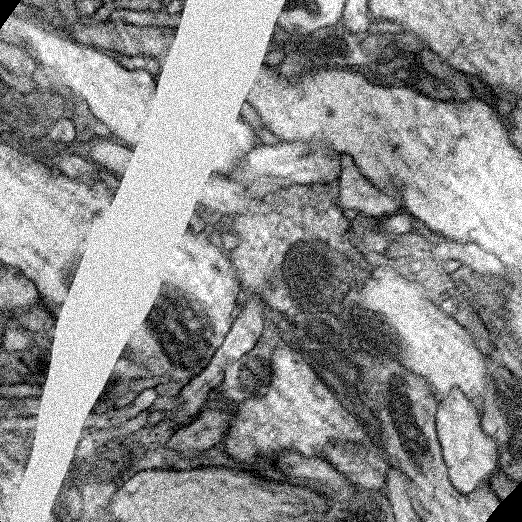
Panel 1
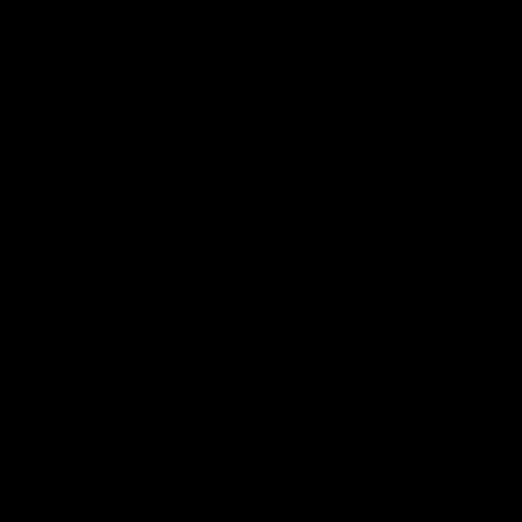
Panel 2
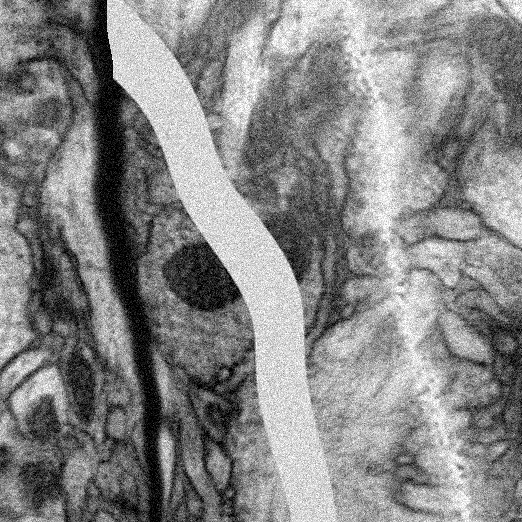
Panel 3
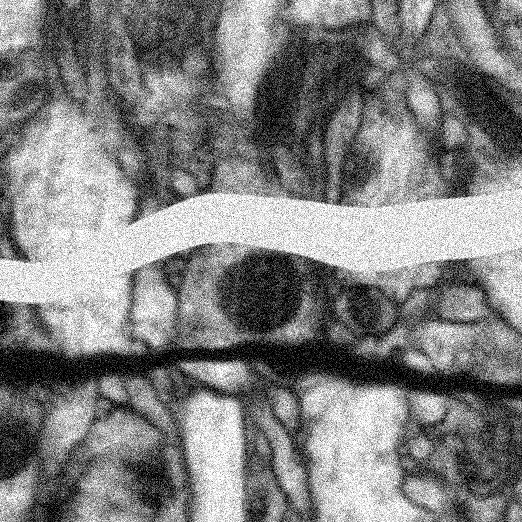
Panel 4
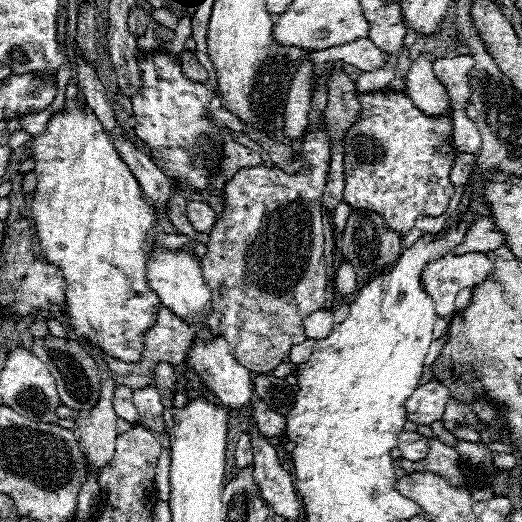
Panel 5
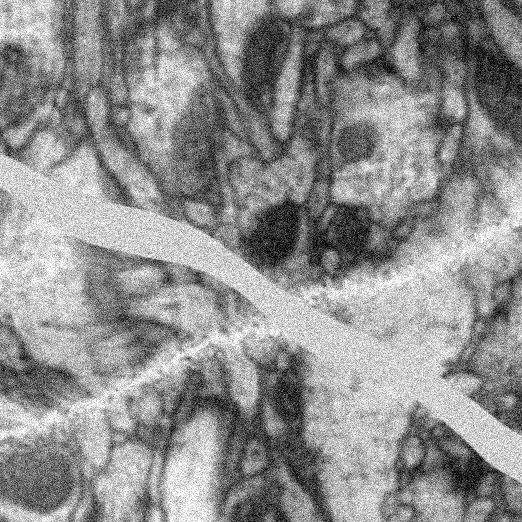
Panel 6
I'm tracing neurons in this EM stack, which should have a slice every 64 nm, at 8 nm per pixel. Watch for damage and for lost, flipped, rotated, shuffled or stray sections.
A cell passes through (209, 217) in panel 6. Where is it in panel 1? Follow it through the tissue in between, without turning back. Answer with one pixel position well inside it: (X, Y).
(401, 223)

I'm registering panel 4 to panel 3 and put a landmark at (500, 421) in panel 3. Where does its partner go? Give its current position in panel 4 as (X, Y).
(490, 447)

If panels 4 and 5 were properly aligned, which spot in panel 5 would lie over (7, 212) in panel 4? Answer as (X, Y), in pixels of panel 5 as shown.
(28, 192)

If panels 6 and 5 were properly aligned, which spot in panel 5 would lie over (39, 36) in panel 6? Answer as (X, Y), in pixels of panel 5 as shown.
(43, 38)

